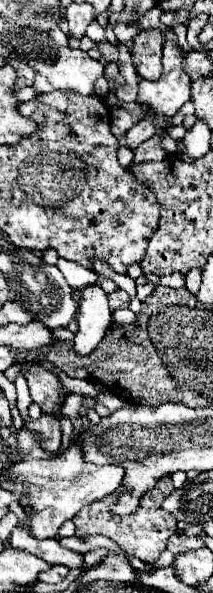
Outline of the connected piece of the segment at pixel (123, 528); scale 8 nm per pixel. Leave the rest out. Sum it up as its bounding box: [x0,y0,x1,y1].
[74,477,176,563]

